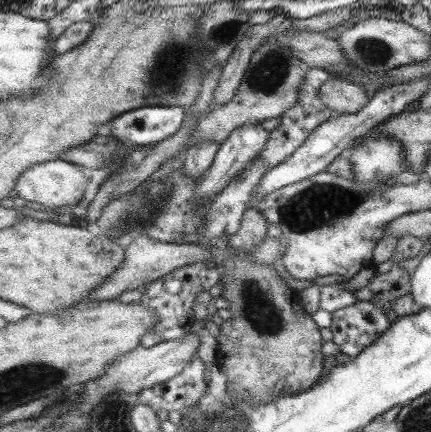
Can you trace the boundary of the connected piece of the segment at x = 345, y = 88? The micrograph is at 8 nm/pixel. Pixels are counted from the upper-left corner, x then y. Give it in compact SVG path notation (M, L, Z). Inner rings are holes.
M331 77L318 92L323 104L334 114L358 113L370 100L360 86L338 77Z

